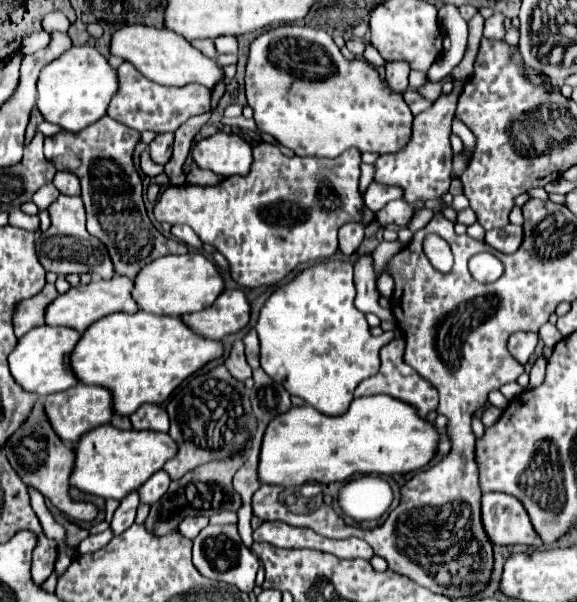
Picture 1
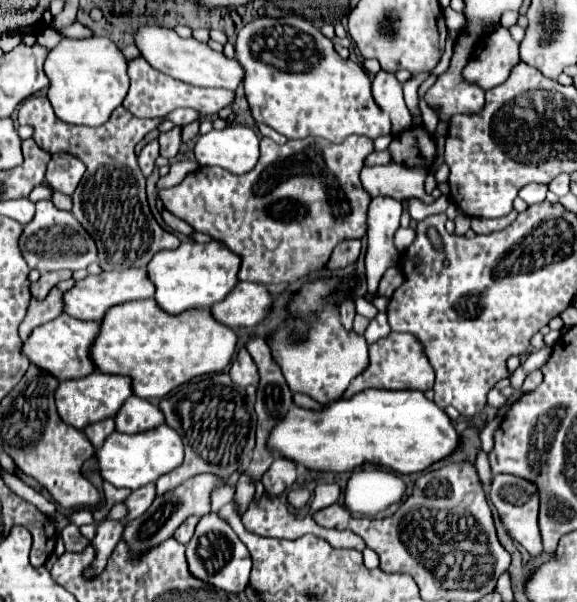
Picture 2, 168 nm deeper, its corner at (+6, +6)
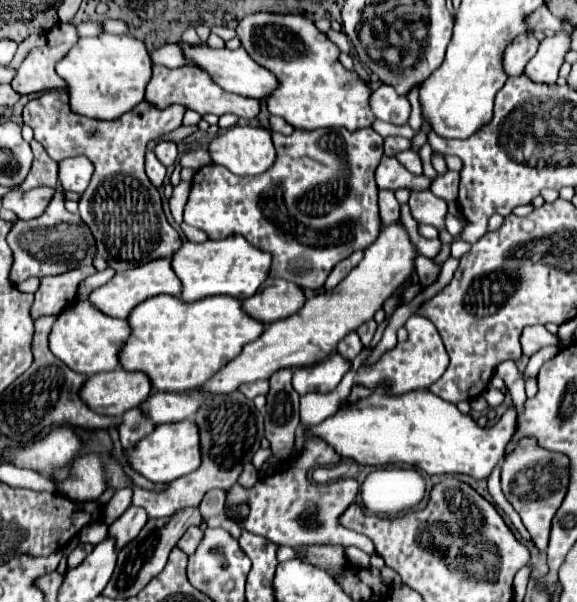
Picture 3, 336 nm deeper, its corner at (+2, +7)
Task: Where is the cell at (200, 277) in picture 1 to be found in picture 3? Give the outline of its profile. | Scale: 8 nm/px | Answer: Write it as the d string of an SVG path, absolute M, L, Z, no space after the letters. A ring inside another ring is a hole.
M231 235L227 239L221 241L205 241L205 243L183 243L183 247L171 255L171 267L175 271L175 275L179 277L183 289L181 289L181 301L183 303L193 303L205 297L213 297L213 295L231 295L239 301L251 297L257 287L269 277L269 265L271 265L271 257L269 253L259 251L257 247L249 245L241 235Z

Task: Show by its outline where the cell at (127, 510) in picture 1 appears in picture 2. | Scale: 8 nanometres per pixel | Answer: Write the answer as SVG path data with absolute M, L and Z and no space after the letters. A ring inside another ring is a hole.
M111 520L99 524L97 534L91 540L91 544L95 548L95 560L85 570L85 578L95 578L97 574L101 574L101 570L105 570L109 554L113 554L117 542L121 540L121 534L123 534L121 526L123 526L121 522L111 522Z

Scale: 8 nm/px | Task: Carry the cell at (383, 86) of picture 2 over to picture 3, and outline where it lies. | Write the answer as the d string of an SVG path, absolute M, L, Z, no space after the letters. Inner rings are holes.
M381 85L371 95L371 109L377 119L393 125L405 125L411 113L407 97L399 95L391 85Z

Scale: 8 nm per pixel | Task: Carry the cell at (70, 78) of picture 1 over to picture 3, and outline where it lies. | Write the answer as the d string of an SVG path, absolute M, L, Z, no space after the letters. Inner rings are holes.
M97 35L97 37L85 37L75 43L75 47L57 63L57 73L67 81L69 89L69 105L71 111L83 117L91 119L117 119L129 109L133 109L137 103L143 101L145 85L149 83L149 73L151 73L151 59L147 47L129 35Z

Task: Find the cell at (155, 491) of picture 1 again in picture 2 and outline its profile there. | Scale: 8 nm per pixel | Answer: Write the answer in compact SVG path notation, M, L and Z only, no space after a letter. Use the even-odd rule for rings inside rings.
M147 484L147 486L139 488L139 490L133 490L131 496L125 500L125 506L127 506L129 512L127 512L125 520L121 520L121 522L127 524L133 518L139 518L141 514L145 514L145 510L151 506L153 498L155 498L155 484Z

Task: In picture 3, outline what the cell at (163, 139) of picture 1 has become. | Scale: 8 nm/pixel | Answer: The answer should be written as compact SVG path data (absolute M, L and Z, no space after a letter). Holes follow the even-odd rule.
M147 149L147 155L145 155L145 171L147 171L147 177L151 179L151 183L155 187L159 187L165 179L165 165L155 157L153 149Z

